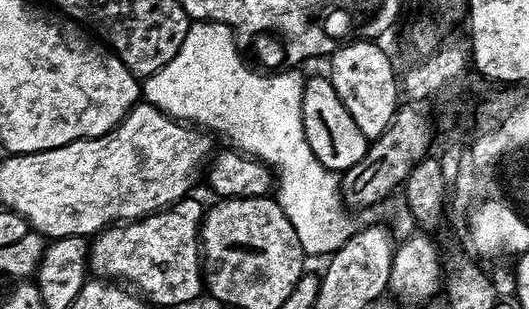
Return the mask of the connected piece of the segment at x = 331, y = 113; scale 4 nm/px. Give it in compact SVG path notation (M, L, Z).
M327 75L309 76L305 80L302 91L302 127L306 131L306 143L310 143L310 151L314 151L314 159L318 159L322 167L338 174L359 165L368 154L370 139L362 135L358 123L354 123L354 115L346 111L346 103L338 99L338 91L334 91L334 83Z

